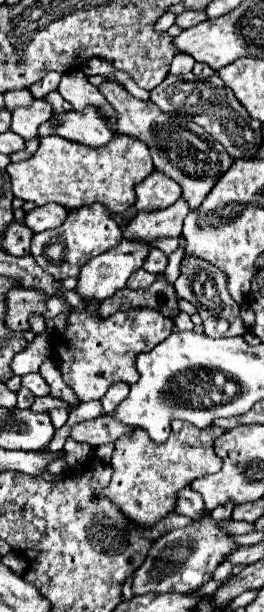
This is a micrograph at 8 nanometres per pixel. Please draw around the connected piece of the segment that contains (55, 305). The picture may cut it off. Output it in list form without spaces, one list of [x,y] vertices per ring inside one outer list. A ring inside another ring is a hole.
[[[49,298],[49,312],[45,312],[45,320],[61,314],[61,312],[67,312],[69,310],[69,304],[63,304],[61,300],[55,300],[55,298]]]

